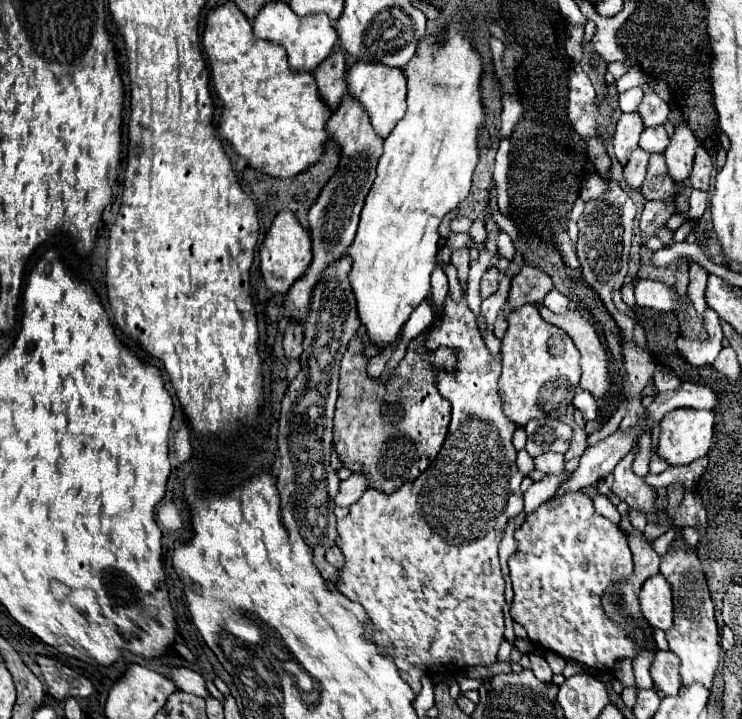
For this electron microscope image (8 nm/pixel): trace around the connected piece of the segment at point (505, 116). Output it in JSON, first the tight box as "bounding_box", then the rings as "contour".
{"bounding_box":[499,96,523,140],"contour":[[[517,96],[503,98],[503,114],[501,114],[501,130],[499,130],[501,140],[511,136],[513,126],[519,122],[521,114],[523,114],[523,108],[521,108],[521,102]]]}

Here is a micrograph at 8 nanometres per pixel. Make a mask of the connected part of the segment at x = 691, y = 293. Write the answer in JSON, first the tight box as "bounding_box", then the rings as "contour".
{"bounding_box":[688,259,708,322],"contour":[[[692,259],[689,260],[689,277],[688,296],[697,312],[701,322],[704,321],[704,313],[707,308],[705,302],[705,288],[707,284],[708,272],[701,268]]]}

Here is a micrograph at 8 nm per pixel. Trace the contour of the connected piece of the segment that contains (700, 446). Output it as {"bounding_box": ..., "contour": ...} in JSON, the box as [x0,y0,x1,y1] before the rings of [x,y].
{"bounding_box":[657,408,715,464],"contour":[[[679,408],[669,412],[659,424],[659,444],[657,454],[669,464],[691,464],[693,460],[707,454],[711,440],[713,440],[713,422],[715,414],[711,410],[693,410],[693,408]]]}

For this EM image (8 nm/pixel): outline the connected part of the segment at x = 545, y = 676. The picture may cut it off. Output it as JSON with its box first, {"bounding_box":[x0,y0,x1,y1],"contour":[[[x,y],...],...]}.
{"bounding_box":[529,654,553,682],"contour":[[[529,654],[529,658],[531,658],[531,670],[535,672],[535,676],[539,680],[543,680],[543,682],[551,682],[553,672],[551,672],[549,664],[545,662],[545,658],[543,656],[537,656],[537,654]]]}

